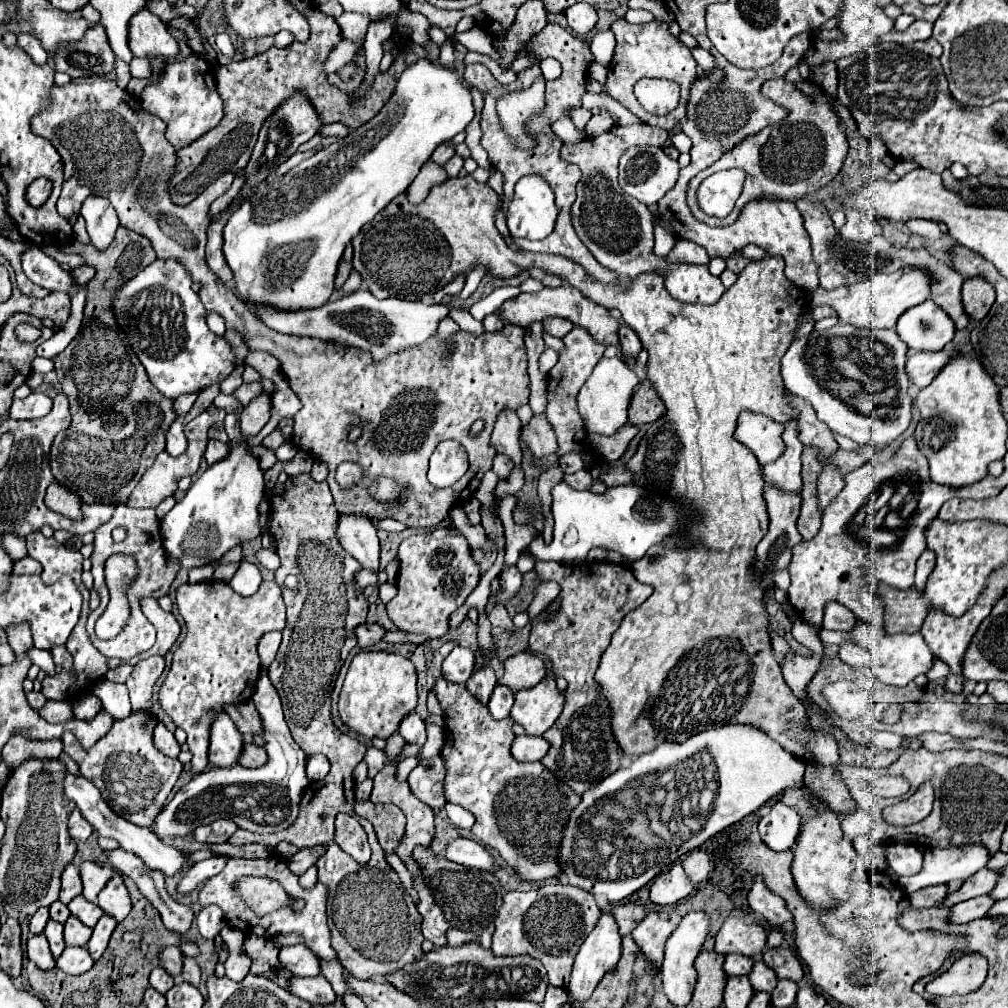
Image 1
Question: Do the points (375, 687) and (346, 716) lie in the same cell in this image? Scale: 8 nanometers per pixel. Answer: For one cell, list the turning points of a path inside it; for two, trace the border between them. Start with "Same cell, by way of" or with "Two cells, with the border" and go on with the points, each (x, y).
Same cell, by way of (363, 701)

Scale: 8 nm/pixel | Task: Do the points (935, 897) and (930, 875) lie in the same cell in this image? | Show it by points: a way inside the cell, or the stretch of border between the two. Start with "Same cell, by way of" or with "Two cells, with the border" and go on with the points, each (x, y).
Two cells, with the border (908, 895), (913, 894), (914, 892), (916, 892), (916, 890), (922, 889), (926, 886), (947, 885)

